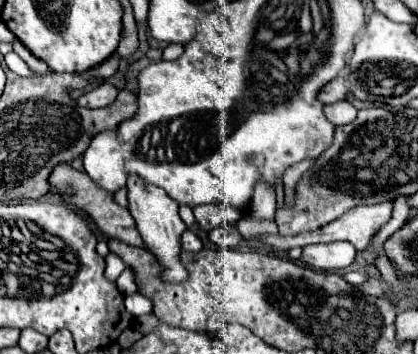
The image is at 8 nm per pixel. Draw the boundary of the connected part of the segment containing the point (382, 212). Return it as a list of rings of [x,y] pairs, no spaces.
[[[380,203],[380,205],[360,205],[354,207],[350,211],[346,211],[342,217],[334,219],[332,223],[328,223],[326,227],[320,227],[318,231],[308,231],[308,233],[300,233],[300,235],[258,235],[256,239],[262,243],[268,243],[276,249],[292,249],[292,247],[306,247],[312,243],[328,243],[328,241],[348,241],[356,247],[356,251],[364,251],[370,245],[370,239],[374,235],[374,231],[378,231],[378,227],[382,227],[388,219],[390,219],[390,211],[392,211],[392,203]]]

